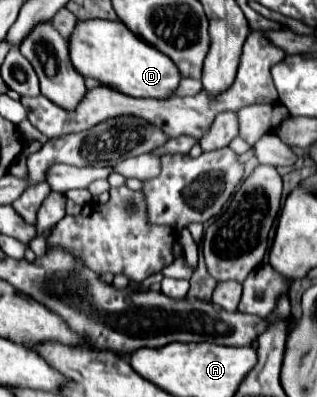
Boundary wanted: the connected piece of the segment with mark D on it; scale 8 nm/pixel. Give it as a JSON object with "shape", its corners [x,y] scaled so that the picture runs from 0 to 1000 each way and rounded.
{"shape":[[[256,50],[243,81],[230,81],[230,101],[218,101],[218,126],[224,156],[262,191],[287,191],[401,242],[527,252],[571,207],[571,186],[546,151],[420,91],[420,81],[375,50]]]}

